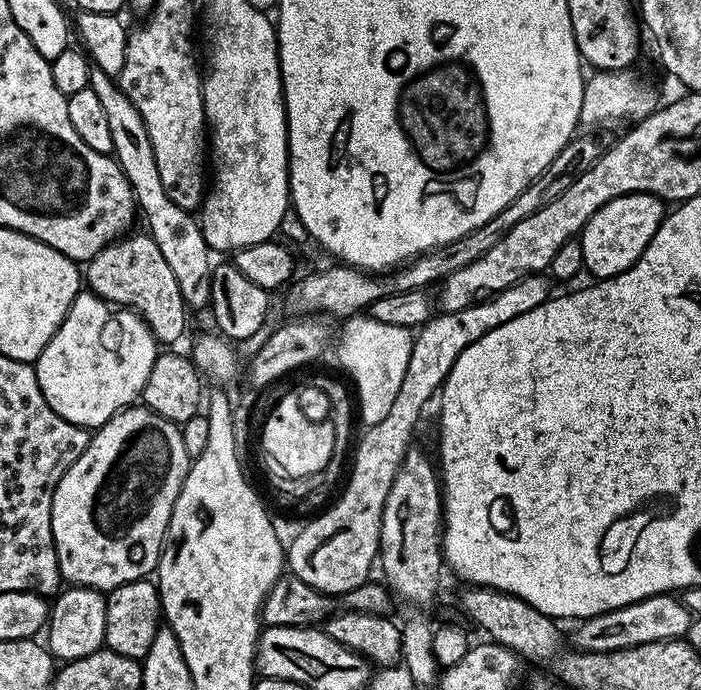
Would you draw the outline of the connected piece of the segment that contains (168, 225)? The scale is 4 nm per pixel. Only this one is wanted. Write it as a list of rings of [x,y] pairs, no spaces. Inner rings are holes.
[[[93,67],[90,74],[90,87],[94,90],[94,94],[98,94],[98,99],[100,99],[102,107],[106,110],[114,159],[126,174],[132,192],[136,195],[136,207],[139,215],[148,219],[147,231],[154,238],[154,242],[158,242],[158,250],[162,250],[162,258],[166,258],[167,264],[170,265],[170,270],[174,273],[174,279],[178,282],[178,290],[182,290],[185,305],[192,310],[195,310],[195,308],[207,309],[212,303],[214,260],[211,260],[213,257],[210,255],[208,243],[200,229],[199,219],[193,213],[182,210],[182,206],[174,206],[174,202],[170,202],[170,198],[166,195],[166,190],[162,186],[162,178],[158,174],[158,162],[154,162],[154,146],[150,146],[146,122],[142,122],[142,114],[138,114],[134,102],[130,102],[130,98],[121,90],[119,83],[113,77],[107,76],[101,68]]]

